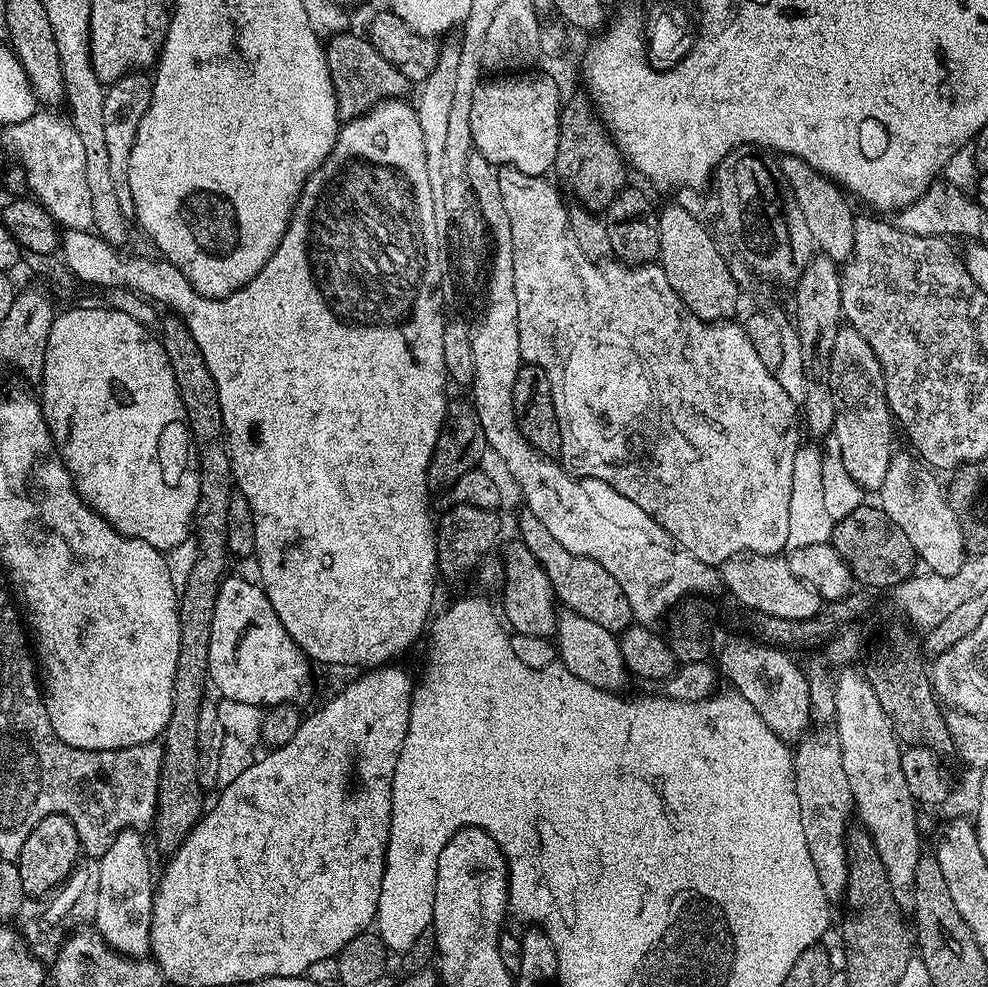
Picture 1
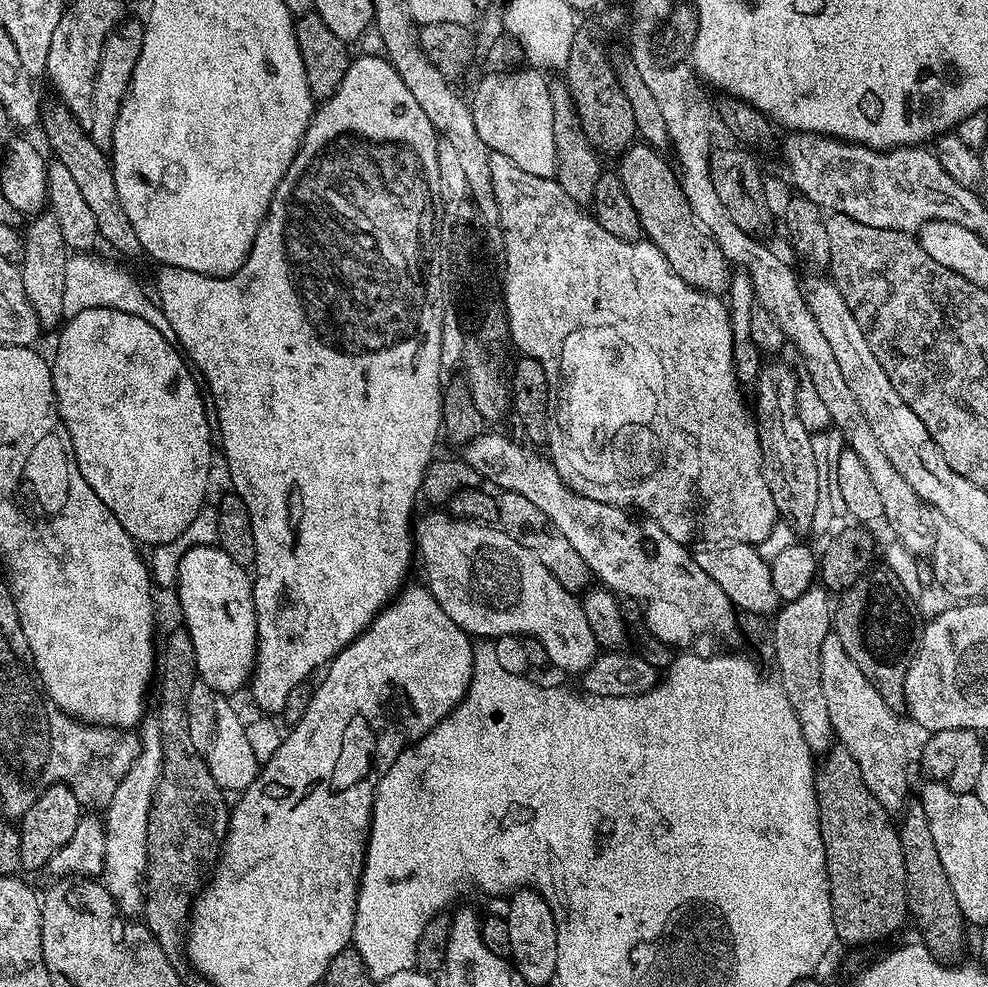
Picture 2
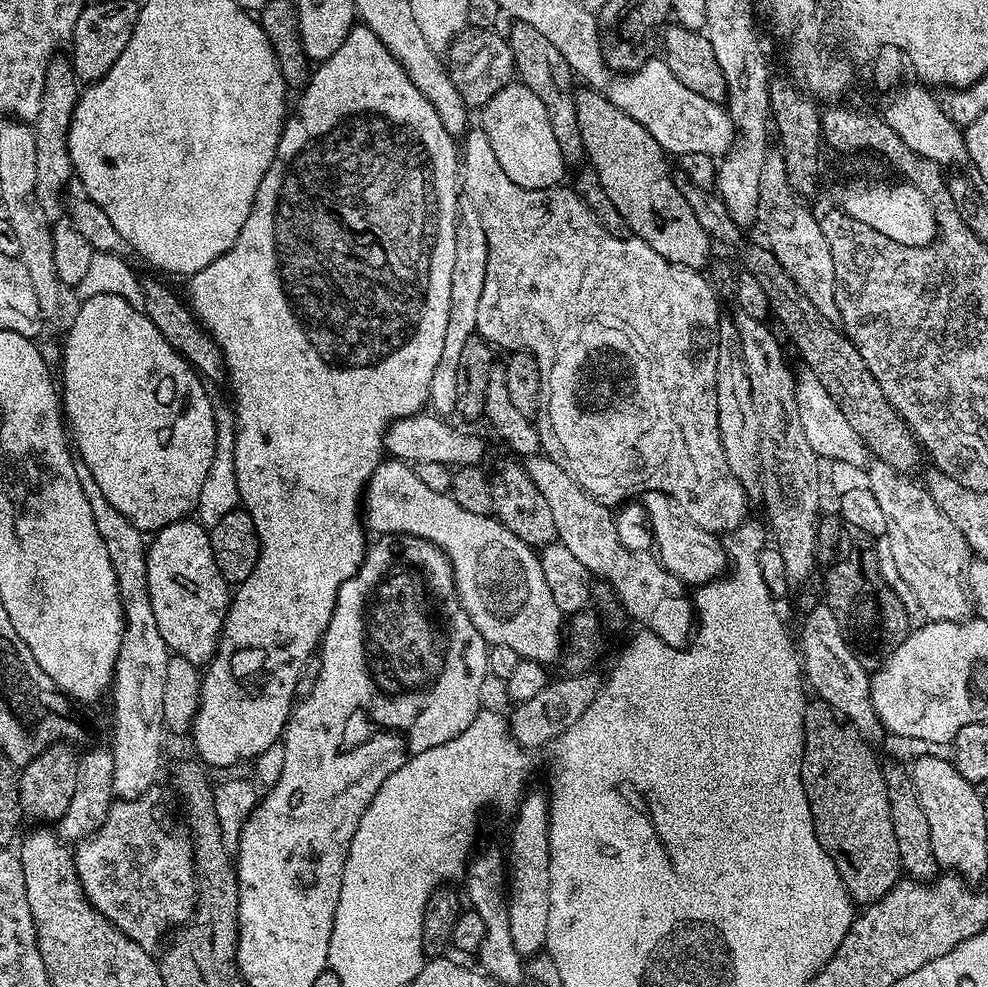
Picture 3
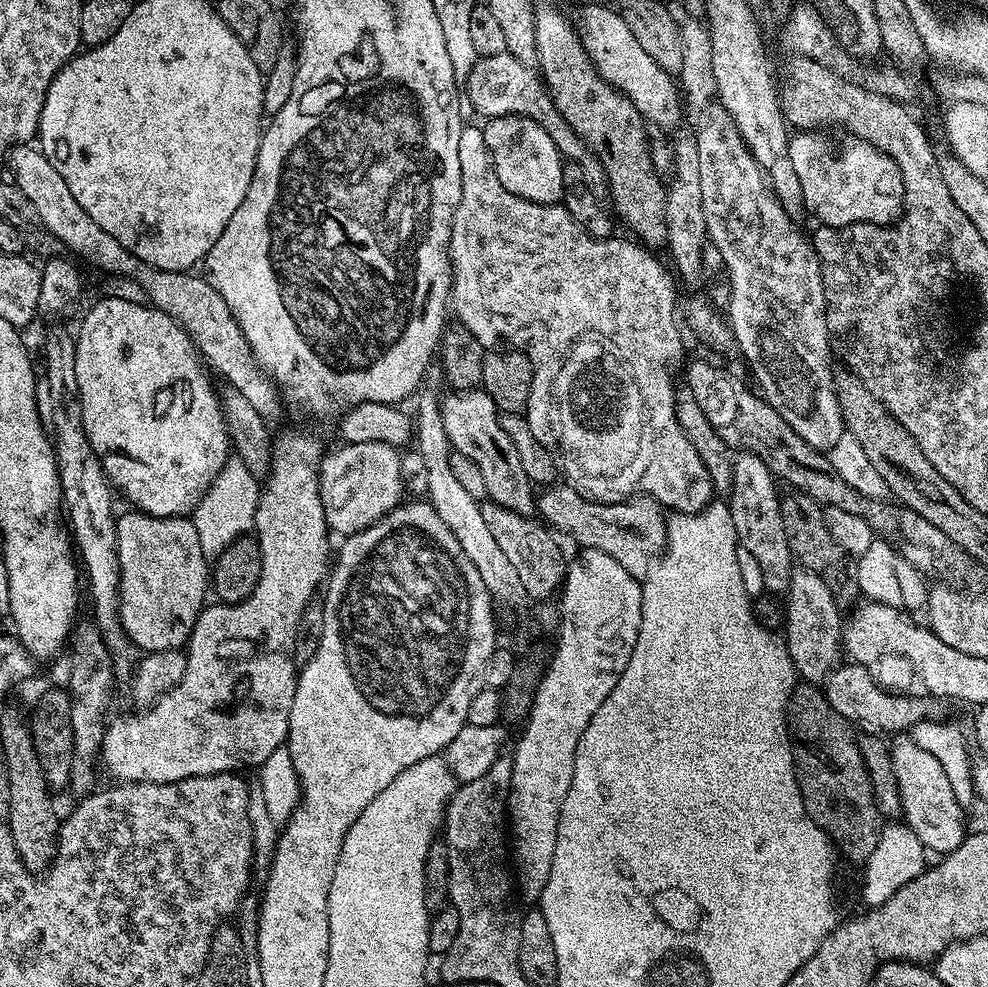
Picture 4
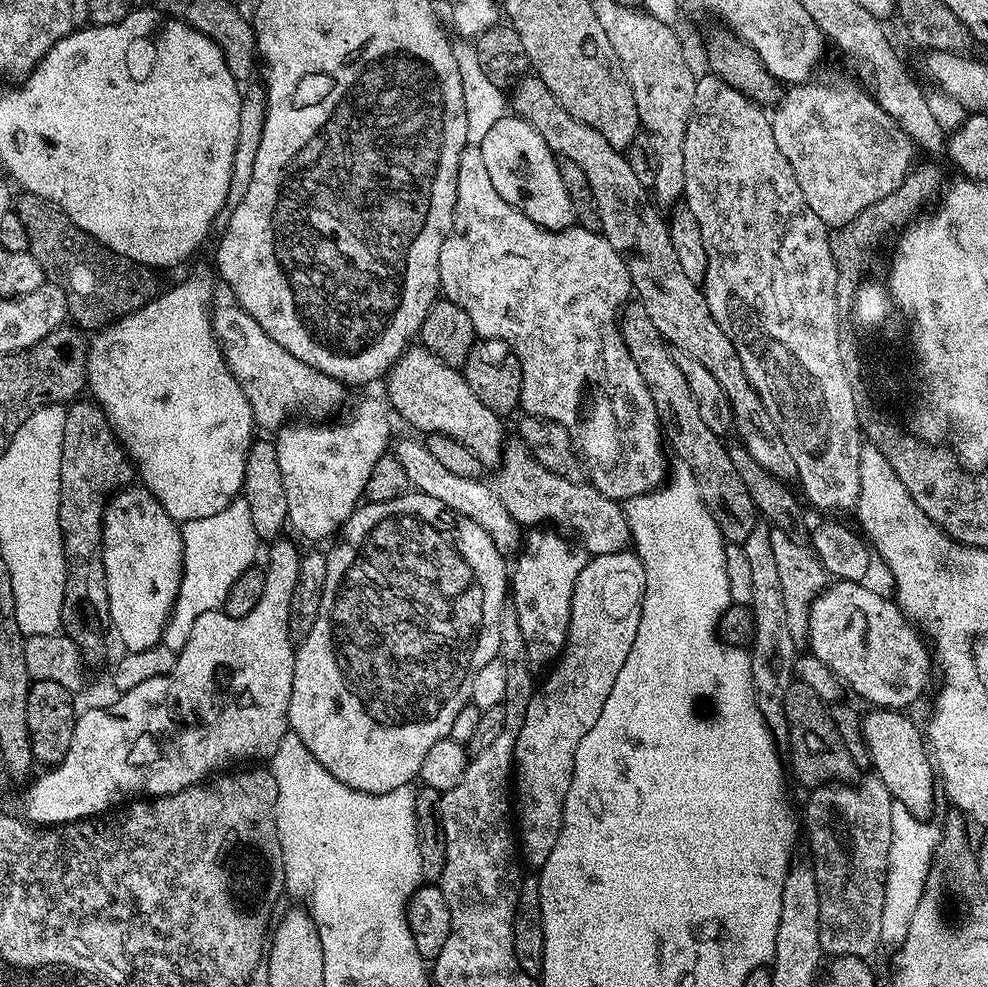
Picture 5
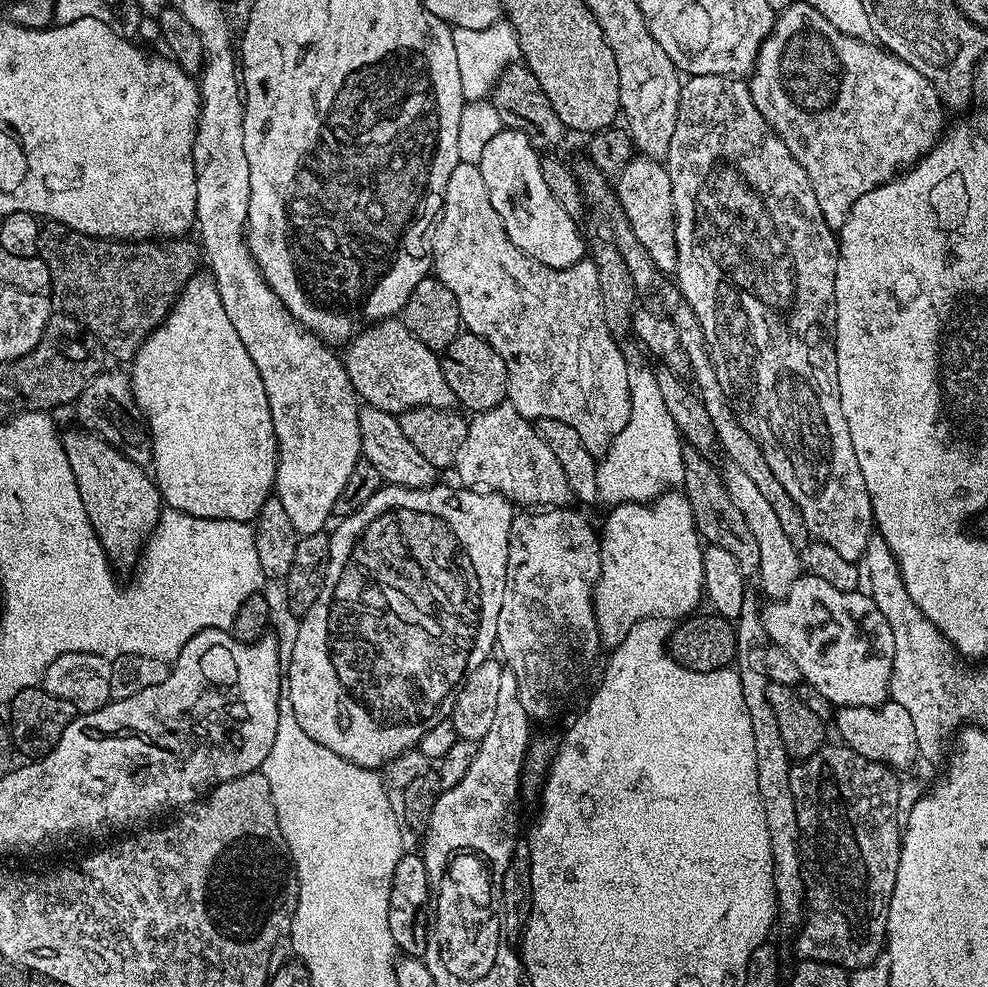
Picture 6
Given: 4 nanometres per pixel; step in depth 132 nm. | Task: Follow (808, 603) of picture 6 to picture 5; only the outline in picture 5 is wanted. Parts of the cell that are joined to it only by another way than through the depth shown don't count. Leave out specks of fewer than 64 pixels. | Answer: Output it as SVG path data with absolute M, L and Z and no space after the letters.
M836 580L835 582L829 583L824 591L819 593L819 595L809 603L808 615L806 617L806 644L807 647L812 647L809 648L811 655L817 656L821 662L836 675L836 679L840 681L841 685L846 686L847 691L849 688L854 695L861 696L864 700L869 700L869 702L872 703L872 706L875 706L876 708L904 710L907 709L907 704L912 704L919 698L920 691L924 688L924 682L928 678L928 664L930 668L930 652L926 646L926 649L924 649L923 644L920 642L920 640L922 641L921 635L910 623L908 617L900 611L900 607L889 599L889 597L887 600L886 597L879 596L874 589L867 588L866 585L867 583L854 580Z

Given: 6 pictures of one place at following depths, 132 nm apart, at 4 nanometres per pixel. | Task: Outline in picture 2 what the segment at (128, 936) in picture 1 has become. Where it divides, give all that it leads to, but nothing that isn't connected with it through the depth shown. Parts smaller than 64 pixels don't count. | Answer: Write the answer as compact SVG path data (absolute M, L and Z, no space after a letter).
M145 715L138 728L140 753L130 766L130 770L118 782L114 798L108 803L103 817L106 834L106 862L102 883L108 889L114 902L125 916L132 918L144 911L144 881L148 871L148 851L146 850L146 826L154 790L162 774L162 734L160 722L155 715Z

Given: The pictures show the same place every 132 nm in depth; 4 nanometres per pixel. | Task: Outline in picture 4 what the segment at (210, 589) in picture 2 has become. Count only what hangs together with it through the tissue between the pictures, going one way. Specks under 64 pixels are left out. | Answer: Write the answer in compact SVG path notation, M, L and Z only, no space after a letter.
M128 510L116 522L116 553L120 563L120 621L124 623L125 634L144 654L183 649L192 636L200 611L206 607L204 595L210 592L210 560L204 555L191 519Z

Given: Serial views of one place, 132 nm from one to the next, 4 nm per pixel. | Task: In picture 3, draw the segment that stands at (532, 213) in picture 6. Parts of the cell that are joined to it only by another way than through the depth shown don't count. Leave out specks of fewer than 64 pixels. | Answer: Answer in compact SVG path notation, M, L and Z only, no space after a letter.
M509 82L505 88L494 94L494 98L490 98L482 105L478 115L480 115L479 127L484 129L486 138L502 166L502 171L506 174L506 178L510 178L510 182L518 182L518 186L527 188L555 188L563 181L560 179L564 176L566 165L562 158L562 150L558 150L554 130L550 130L550 118L546 114L546 106L542 103L542 98L534 94L534 90L519 82Z

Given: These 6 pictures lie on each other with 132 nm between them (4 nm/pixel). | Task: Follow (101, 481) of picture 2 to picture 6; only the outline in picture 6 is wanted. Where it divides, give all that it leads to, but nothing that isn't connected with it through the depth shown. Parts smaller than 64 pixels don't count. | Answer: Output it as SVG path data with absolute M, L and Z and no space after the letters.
M197 274L189 278L187 286L180 291L176 298L176 305L168 312L168 317L145 338L143 346L132 357L130 379L134 398L138 402L138 406L144 411L144 419L148 421L148 431L152 433L150 468L154 473L156 486L160 490L163 503L168 508L176 508L194 518L255 521L256 515L273 495L276 486L278 446L274 434L274 418L270 414L270 402L266 398L266 386L262 386L262 374L258 374L258 366L254 366L254 358L250 358L246 346L242 346L242 338L238 338L238 330L234 330L234 325L231 324L226 309L222 307L218 286L211 275Z

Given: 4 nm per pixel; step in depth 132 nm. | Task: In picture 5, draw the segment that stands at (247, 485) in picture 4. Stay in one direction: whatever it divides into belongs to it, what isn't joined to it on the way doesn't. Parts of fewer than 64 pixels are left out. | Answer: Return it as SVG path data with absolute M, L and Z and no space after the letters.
M243 498L233 500L229 508L210 514L210 518L183 521L180 533L184 539L184 570L180 573L180 589L162 641L173 650L186 646L190 626L198 622L201 614L223 609L226 594L230 594L234 582L257 563L258 547L254 518L250 518L250 506L246 506Z

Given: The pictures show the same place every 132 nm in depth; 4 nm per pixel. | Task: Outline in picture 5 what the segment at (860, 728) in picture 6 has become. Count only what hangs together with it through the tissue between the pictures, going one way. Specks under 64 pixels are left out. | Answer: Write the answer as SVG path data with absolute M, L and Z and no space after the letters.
M876 708L862 720L864 741L868 747L868 759L875 776L890 790L893 801L906 806L910 814L927 817L936 800L938 780L934 775L934 761L926 743L925 733L903 711Z

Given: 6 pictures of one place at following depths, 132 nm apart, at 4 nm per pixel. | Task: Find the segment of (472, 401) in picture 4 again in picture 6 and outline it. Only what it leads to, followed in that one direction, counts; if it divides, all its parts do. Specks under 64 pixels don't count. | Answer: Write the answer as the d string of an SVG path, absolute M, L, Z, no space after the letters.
M403 319L379 320L377 324L361 328L343 349L342 359L352 388L369 408L399 414L409 412L411 408L452 408L456 404L456 396L440 369L440 356L426 347L421 340L414 338L414 334L410 334L410 330L404 325Z

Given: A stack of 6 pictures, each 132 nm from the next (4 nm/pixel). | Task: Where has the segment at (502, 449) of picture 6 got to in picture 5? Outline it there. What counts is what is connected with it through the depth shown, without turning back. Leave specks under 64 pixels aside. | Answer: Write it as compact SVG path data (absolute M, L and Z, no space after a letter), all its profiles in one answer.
M513 438L505 443L504 455L500 457L495 472L496 496L521 526L555 526L583 544L592 556L614 554L629 547L630 533L621 505L606 498L606 494L602 494L591 482L570 482L546 470L542 462L532 457L523 440Z

